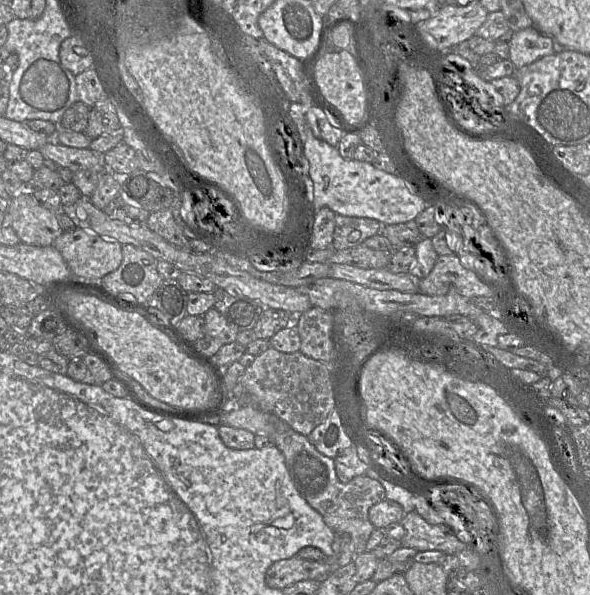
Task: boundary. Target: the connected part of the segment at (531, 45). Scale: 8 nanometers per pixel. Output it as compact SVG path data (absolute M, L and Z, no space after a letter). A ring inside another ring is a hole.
M533 26L514 32L510 42L509 59L515 68L519 69L557 50L554 39Z

